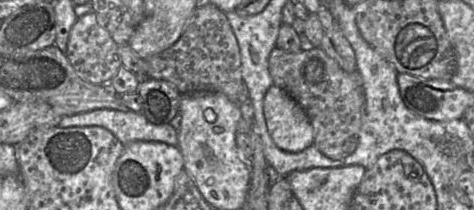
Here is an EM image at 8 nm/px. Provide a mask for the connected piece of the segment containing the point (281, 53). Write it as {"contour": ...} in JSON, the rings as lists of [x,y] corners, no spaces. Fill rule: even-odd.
{"contour":[[[275,47],[269,55],[268,68],[273,84],[284,90],[307,114],[314,132],[313,145],[326,157],[343,161],[347,156],[343,153],[343,145],[349,137],[358,135],[365,105],[364,89],[358,71],[355,73],[344,71],[334,59],[318,47],[297,53]]]}

